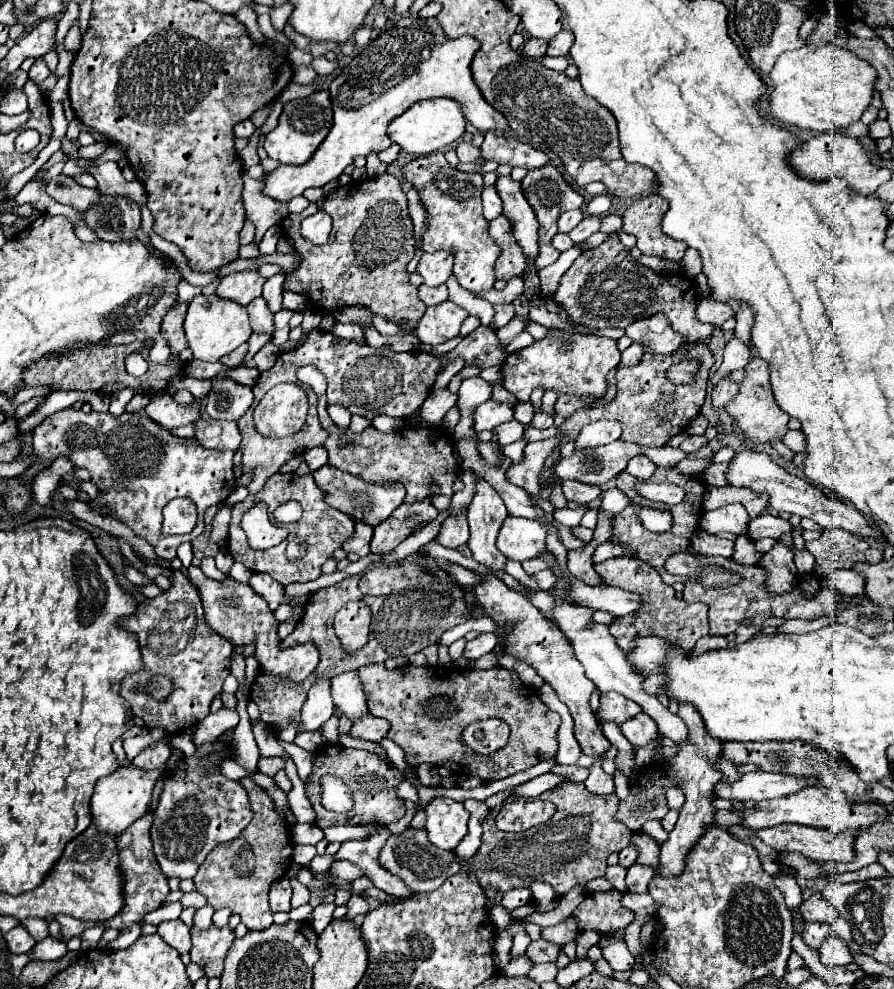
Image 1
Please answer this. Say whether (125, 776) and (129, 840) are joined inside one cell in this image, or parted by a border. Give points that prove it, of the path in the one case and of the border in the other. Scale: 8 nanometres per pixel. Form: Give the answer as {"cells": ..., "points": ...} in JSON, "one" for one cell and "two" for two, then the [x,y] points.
{"cells":"two","points":[[119,834],[128,830],[132,823],[135,823],[150,810],[154,787],[158,779],[163,775],[163,770]]}

